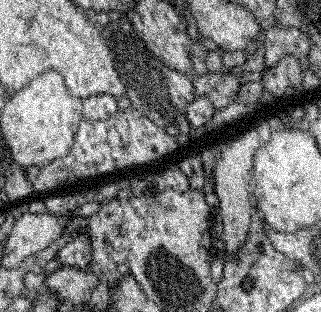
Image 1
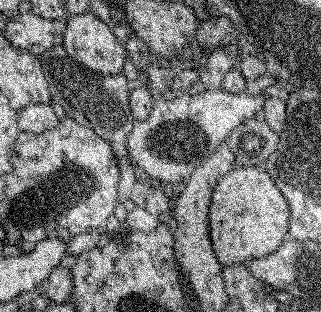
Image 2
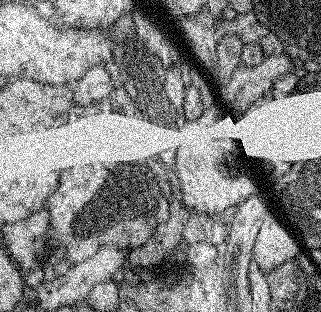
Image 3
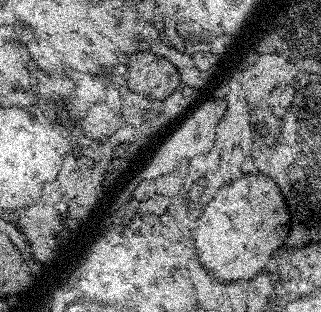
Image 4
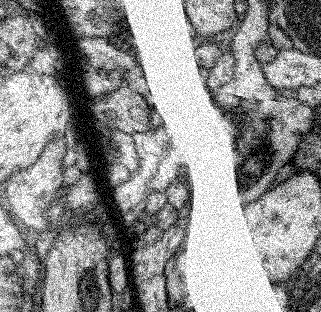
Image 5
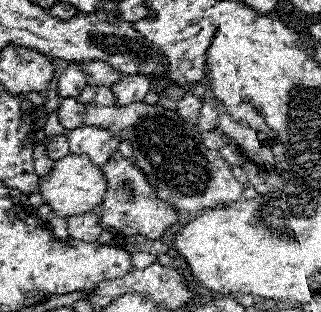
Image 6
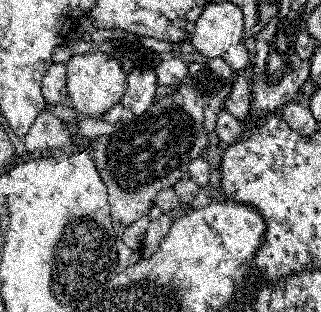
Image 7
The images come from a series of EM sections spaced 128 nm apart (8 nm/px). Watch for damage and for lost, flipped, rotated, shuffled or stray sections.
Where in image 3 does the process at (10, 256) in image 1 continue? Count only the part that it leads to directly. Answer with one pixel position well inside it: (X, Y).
(75, 286)

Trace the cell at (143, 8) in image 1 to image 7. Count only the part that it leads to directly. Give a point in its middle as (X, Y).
(96, 83)

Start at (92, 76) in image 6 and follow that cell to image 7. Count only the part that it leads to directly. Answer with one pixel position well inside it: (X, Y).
(239, 103)

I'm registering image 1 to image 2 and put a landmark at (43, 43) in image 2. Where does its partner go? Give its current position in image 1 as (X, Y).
(108, 24)

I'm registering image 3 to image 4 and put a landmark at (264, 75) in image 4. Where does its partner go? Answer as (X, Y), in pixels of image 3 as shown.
(272, 69)

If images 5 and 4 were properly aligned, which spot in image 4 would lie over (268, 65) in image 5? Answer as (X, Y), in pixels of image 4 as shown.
(251, 71)

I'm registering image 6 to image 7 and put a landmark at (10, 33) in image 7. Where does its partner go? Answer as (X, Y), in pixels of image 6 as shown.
(37, 272)

